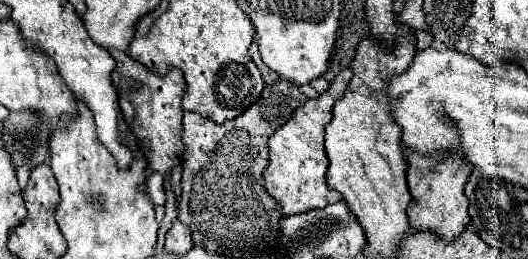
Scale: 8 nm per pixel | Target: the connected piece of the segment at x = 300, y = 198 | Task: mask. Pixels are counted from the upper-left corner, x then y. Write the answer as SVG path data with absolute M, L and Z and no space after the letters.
M350 69L338 73L324 95L320 95L318 99L310 99L302 107L298 107L294 115L268 139L268 167L264 169L264 189L282 207L282 215L322 209L342 199L342 195L338 191L332 191L326 183L328 159L324 153L324 127L330 123L332 105L342 99L350 77Z

